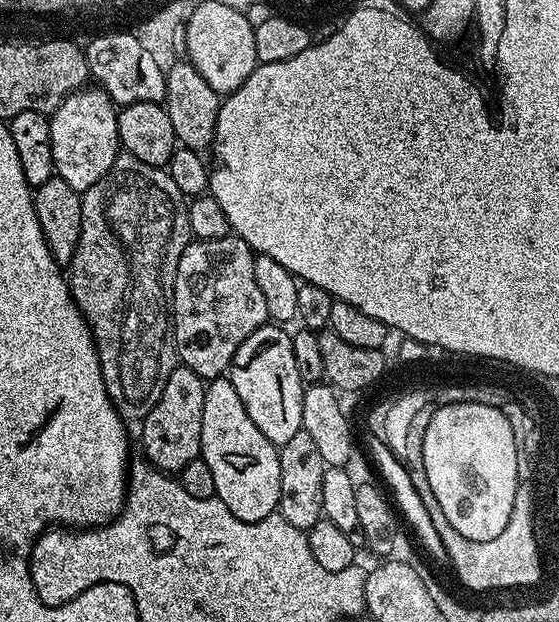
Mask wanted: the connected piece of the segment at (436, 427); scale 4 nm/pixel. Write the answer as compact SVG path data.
M451 402L440 406L434 414L428 415L423 438L423 468L431 492L443 508L449 526L467 540L486 542L495 540L503 532L507 520L513 511L513 505L519 501L519 465L516 456L516 436L507 416L494 406L477 402Z

